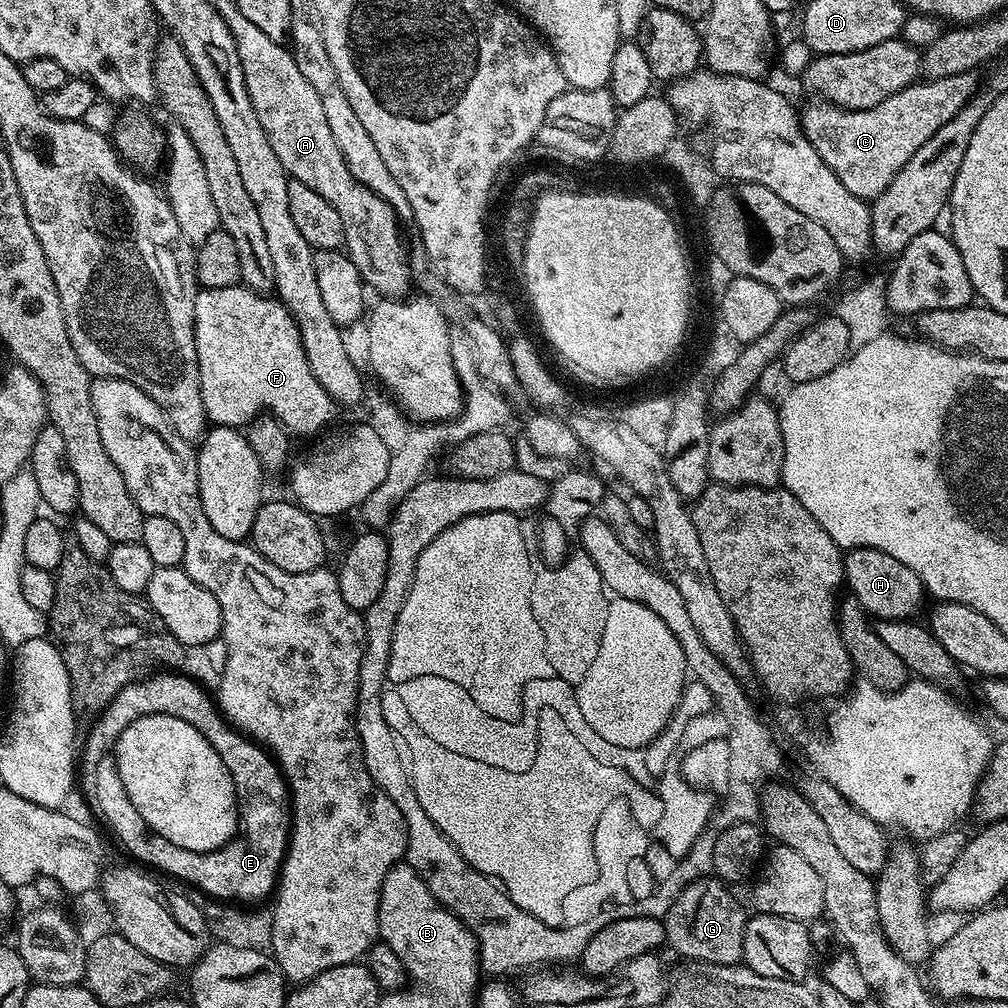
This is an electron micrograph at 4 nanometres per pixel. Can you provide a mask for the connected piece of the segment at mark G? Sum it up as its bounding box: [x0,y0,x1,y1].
[662,874,749,965]

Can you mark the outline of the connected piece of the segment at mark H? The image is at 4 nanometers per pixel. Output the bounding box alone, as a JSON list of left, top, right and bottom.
[844,548,926,620]

